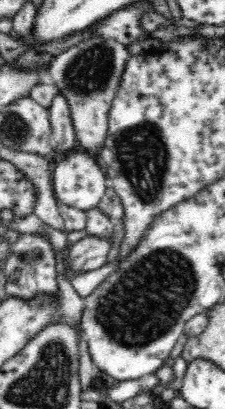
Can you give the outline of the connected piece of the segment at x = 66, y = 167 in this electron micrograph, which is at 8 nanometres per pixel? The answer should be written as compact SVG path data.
M74 150L64 155L62 161L56 165L52 175L52 188L59 203L74 207L78 211L87 213L102 201L106 191L106 175L95 161L95 156L82 150Z

